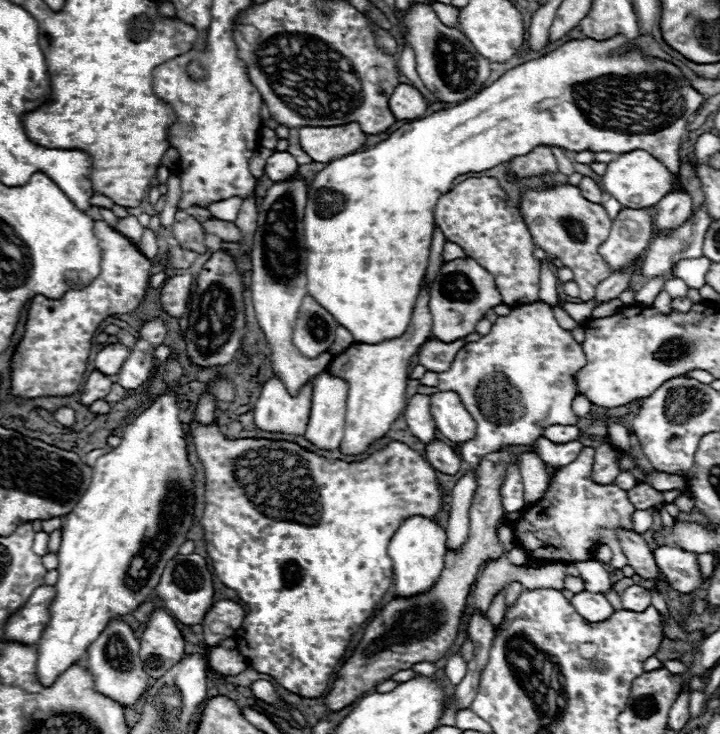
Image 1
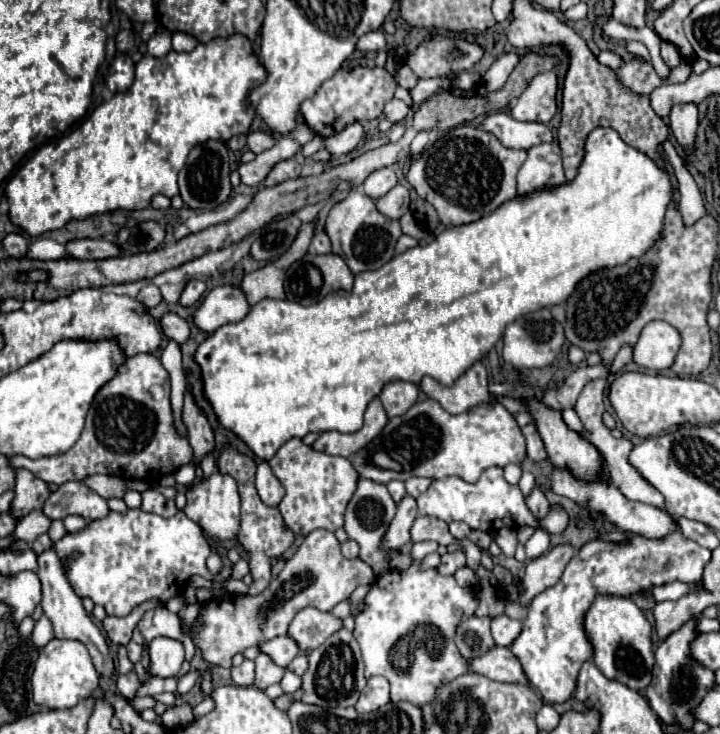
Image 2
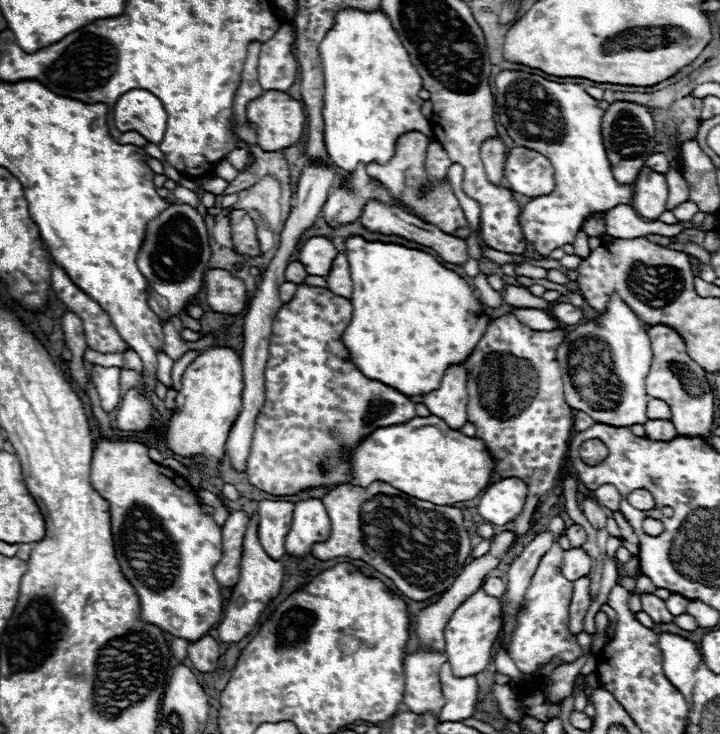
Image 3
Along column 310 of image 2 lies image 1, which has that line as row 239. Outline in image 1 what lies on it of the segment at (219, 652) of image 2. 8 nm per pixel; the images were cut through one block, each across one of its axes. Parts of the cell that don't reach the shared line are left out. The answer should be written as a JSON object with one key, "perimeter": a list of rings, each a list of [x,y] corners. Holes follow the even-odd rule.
{"perimeter":[[[554,184],[554,186],[522,186],[520,188],[520,214],[532,234],[532,240],[546,256],[562,260],[566,268],[574,272],[574,282],[580,286],[580,300],[588,302],[594,296],[600,280],[610,276],[608,264],[604,264],[598,254],[598,246],[610,236],[612,220],[606,214],[602,204],[586,200],[578,186],[572,184]]]}

